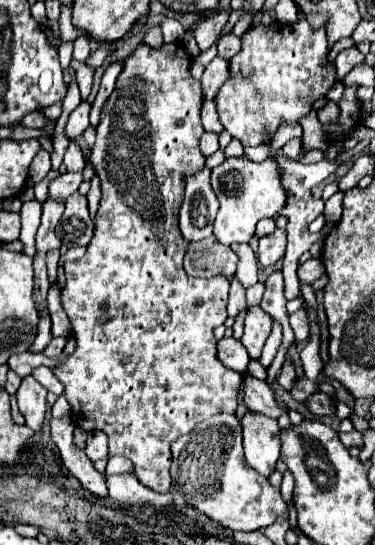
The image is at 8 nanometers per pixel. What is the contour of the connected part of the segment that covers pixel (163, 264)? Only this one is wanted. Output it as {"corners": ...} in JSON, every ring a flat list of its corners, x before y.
{"corners":[[146,44,136,48,136,52,126,60,124,70,118,76,116,88,106,102,106,110,102,110,102,122,96,128,96,144,92,148,90,162,96,168,96,174,100,178,102,198,100,198,98,212,94,218,94,222,96,222,94,236,86,248,86,254,80,260,64,264,66,288,62,292,62,308,72,322,72,336,76,338,78,346,76,346,74,354,62,366,54,368,54,376,66,388,64,396,68,400,68,404,72,406,72,420,74,420,74,424,84,428,86,432,92,432,92,430,106,432,110,438,110,456,124,456,124,458,132,460,136,466,136,478,144,486,148,486,160,494,168,492,168,488,170,488,170,462,172,462,170,444,172,444,172,440,180,438,182,434,188,434,198,422,202,422,214,414,234,414,236,406,238,406,238,390,242,384,242,376,238,372,226,368,218,360,216,338,212,334,212,330,216,326,224,324,224,320,228,318,226,302,228,302,230,282,222,276,210,278,210,280,192,278,182,268,182,260,184,260,184,252,186,252,188,244,178,234,176,214,178,214,178,206,182,202,182,186,184,186,182,176,202,170,202,166,206,162,206,158,202,158,202,152,198,150,198,138,204,134,204,128,200,122,200,108,202,108,200,82,190,76,190,58,186,58,186,52,182,50,180,44,164,44,160,50,154,50]]}

